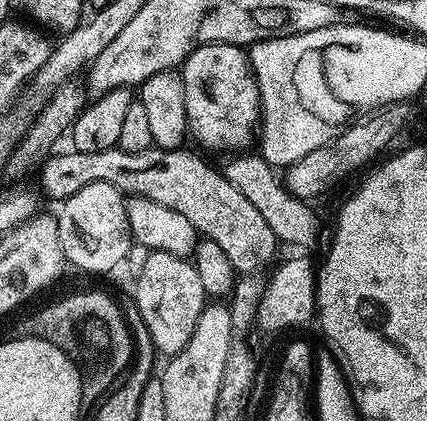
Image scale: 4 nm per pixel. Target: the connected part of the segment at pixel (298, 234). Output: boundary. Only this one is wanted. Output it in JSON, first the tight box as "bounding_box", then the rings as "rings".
{"bounding_box":[224,153,318,249],"rings":[[[244,153],[241,155],[233,156],[233,159],[227,166],[224,167],[224,172],[227,179],[232,185],[248,201],[250,205],[253,205],[254,209],[258,211],[263,218],[265,218],[266,225],[270,227],[270,231],[274,233],[277,242],[283,243],[286,242],[290,245],[296,245],[298,249],[304,249],[300,247],[312,247],[315,245],[318,239],[318,221],[309,208],[311,207],[305,200],[297,198],[296,195],[289,193],[287,186],[276,177],[277,172],[275,168],[272,168],[268,162],[265,161],[263,156],[253,153],[253,155],[248,155],[249,153]]]}

